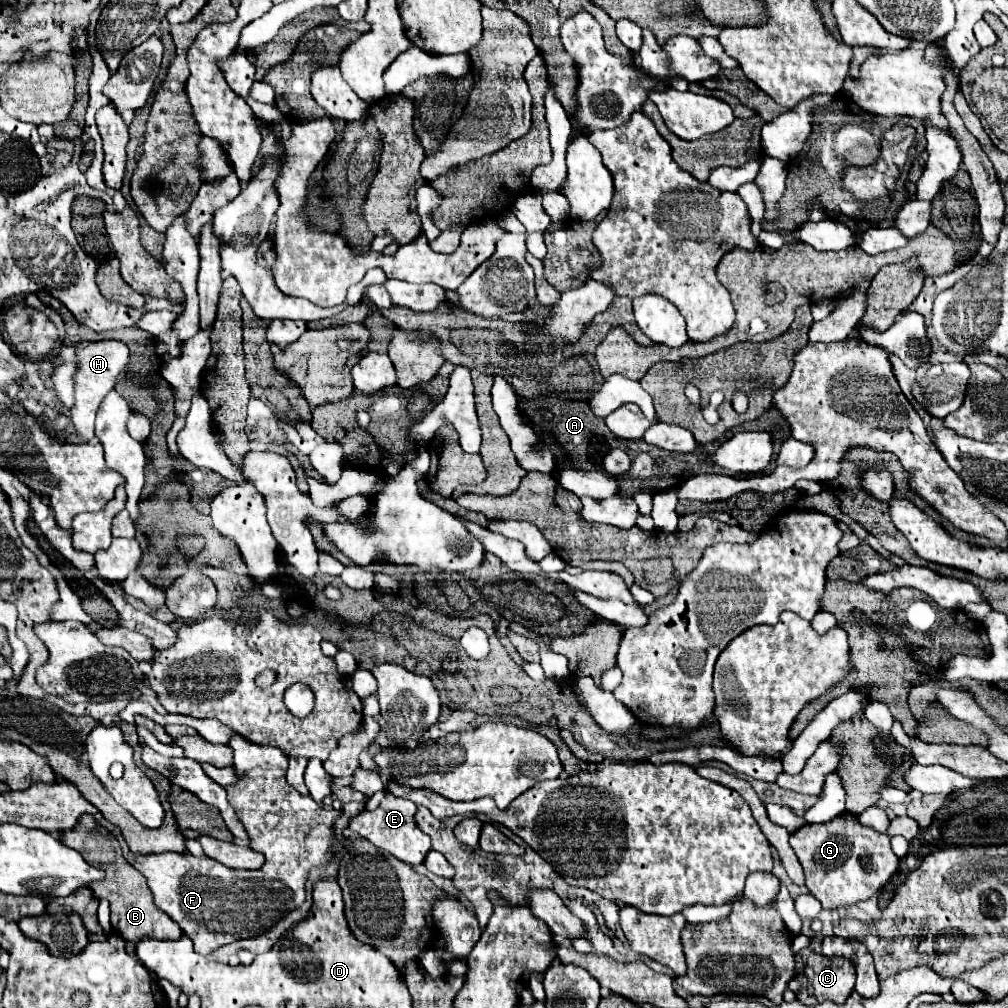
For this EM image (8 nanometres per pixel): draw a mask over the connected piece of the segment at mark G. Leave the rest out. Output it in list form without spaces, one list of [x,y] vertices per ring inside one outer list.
[[[849,812],[823,824],[805,824],[791,834],[791,848],[805,870],[805,886],[823,908],[851,906],[869,900],[899,868],[899,858],[891,850],[889,836],[863,826],[857,816]]]

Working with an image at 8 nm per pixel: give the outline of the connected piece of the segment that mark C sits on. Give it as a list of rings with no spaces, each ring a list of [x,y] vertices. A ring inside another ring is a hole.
[[[803,950],[797,954],[797,976],[789,982],[789,990],[797,994],[797,1000],[803,1004],[815,1004],[833,1000],[837,1004],[843,1004],[851,990],[855,988],[855,968],[845,958],[825,958],[813,950]]]

